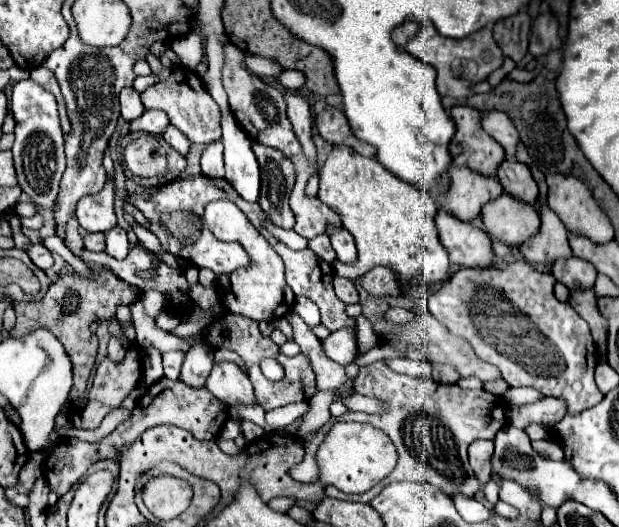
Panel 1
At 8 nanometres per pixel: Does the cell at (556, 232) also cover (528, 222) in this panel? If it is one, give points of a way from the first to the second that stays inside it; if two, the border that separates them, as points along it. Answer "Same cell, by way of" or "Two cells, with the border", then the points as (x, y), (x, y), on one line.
Two cells, with the border (517, 247), (519, 244), (524, 243), (524, 241), (527, 241), (529, 238), (532, 238), (540, 230), (541, 221), (538, 211)

